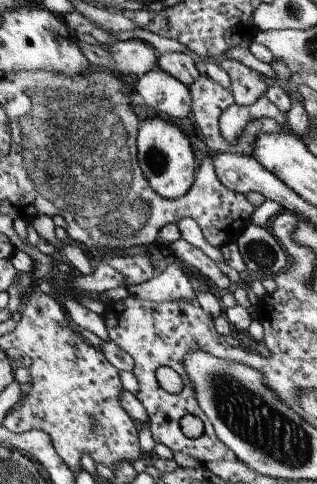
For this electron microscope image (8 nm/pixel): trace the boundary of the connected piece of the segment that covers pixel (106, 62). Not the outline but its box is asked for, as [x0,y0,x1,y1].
[78,40,158,77]

